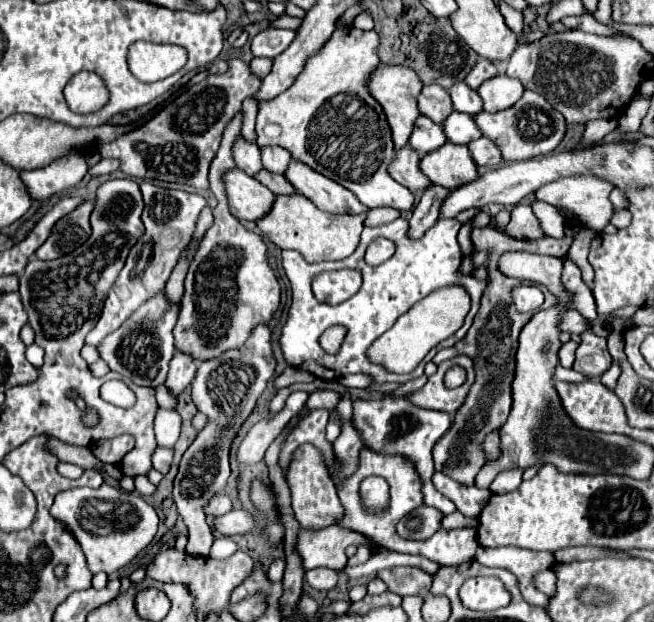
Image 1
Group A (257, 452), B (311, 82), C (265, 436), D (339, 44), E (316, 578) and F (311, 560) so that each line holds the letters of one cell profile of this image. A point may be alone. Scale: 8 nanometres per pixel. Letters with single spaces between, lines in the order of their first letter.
A C
B D
E
F

